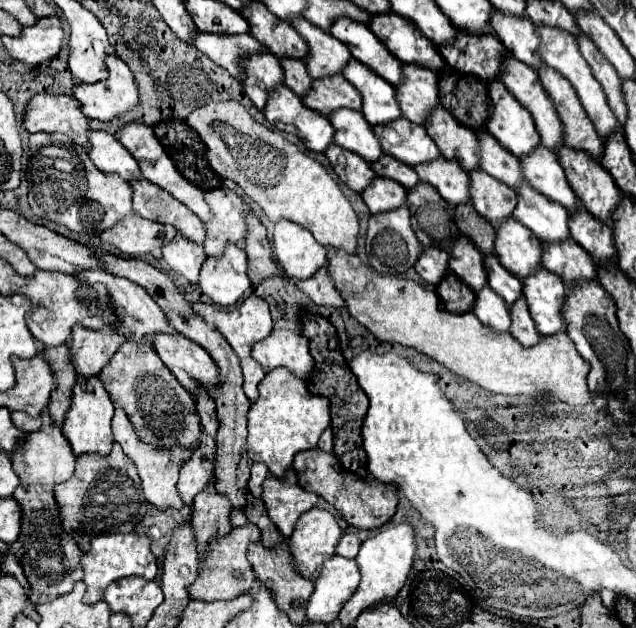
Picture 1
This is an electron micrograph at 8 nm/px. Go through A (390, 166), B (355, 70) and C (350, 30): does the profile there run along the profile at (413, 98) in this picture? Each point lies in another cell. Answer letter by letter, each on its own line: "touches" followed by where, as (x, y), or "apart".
A: apart
B: touches (398, 102)
C: touches (402, 76)

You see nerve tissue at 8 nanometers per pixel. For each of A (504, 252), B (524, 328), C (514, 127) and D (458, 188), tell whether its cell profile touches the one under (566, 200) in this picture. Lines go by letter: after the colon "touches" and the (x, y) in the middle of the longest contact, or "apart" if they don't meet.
A: apart
B: apart
C: touches (530, 154)
D: apart

